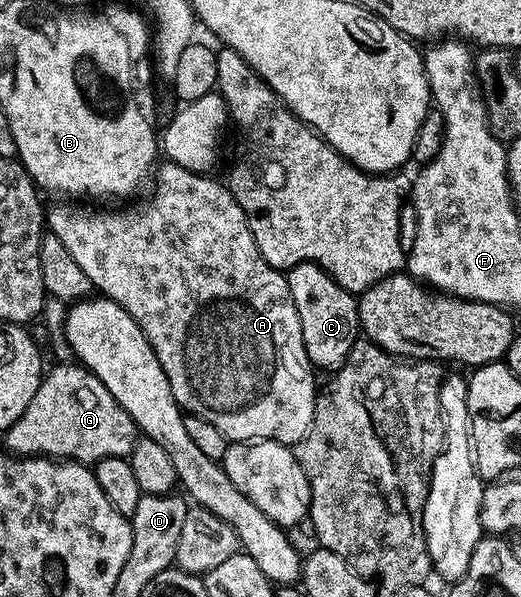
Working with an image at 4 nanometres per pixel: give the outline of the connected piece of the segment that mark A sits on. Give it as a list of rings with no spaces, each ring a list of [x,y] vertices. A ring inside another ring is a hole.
[[[175,161],[166,162],[168,163],[162,164],[163,162],[161,162],[159,166],[155,168],[154,180],[156,179],[156,188],[153,189],[152,196],[150,196],[145,203],[140,203],[137,207],[128,207],[125,211],[79,211],[76,207],[56,207],[52,211],[51,208],[46,215],[47,226],[50,228],[51,234],[56,235],[58,241],[62,241],[62,245],[66,245],[66,249],[70,249],[70,257],[74,257],[74,261],[78,261],[78,265],[82,265],[82,273],[86,273],[86,277],[92,283],[93,288],[103,296],[115,300],[116,303],[126,308],[130,315],[134,317],[134,321],[144,330],[144,336],[150,341],[150,345],[154,349],[154,353],[158,357],[158,361],[162,365],[166,377],[170,381],[170,389],[174,393],[178,405],[187,412],[187,414],[197,415],[206,421],[210,421],[210,425],[217,427],[217,429],[233,443],[251,443],[257,439],[269,439],[270,441],[295,445],[299,443],[301,437],[312,428],[312,418],[314,417],[316,396],[318,394],[318,383],[316,387],[317,372],[314,370],[312,362],[308,359],[306,345],[302,341],[302,325],[298,321],[298,309],[294,309],[294,301],[290,297],[290,285],[288,284],[285,272],[277,271],[276,268],[269,265],[262,257],[262,253],[254,241],[254,233],[250,229],[248,219],[244,216],[244,210],[238,205],[238,201],[232,196],[231,190],[229,190],[225,184],[223,187],[218,180],[211,179],[213,177],[211,174],[194,171],[192,168],[184,166],[182,163]]]

